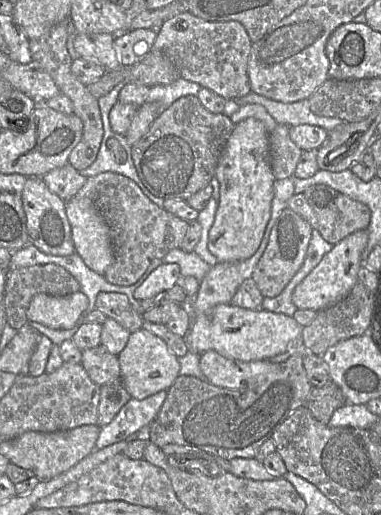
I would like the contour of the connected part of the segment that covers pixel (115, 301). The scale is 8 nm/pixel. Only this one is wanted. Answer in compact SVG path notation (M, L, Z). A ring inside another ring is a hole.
M99 292L95 301L95 309L104 313L108 318L114 319L131 333L142 328L144 319L135 311L125 294Z

